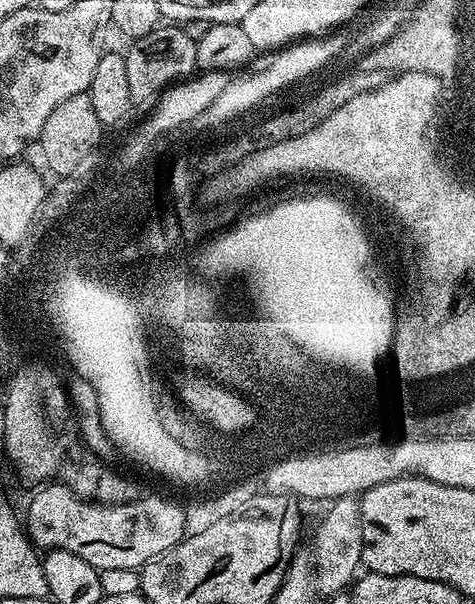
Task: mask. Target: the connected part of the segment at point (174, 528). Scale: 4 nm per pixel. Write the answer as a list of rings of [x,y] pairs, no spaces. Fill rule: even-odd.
[[[48,482],[43,486],[37,487],[36,492],[32,496],[32,501],[28,504],[28,524],[26,520],[26,535],[33,545],[40,550],[66,550],[70,554],[78,554],[78,558],[82,558],[82,562],[90,562],[90,566],[94,566],[98,570],[105,568],[131,568],[141,569],[144,565],[149,564],[151,560],[156,559],[157,556],[162,555],[164,552],[169,552],[172,547],[186,535],[184,529],[184,512],[172,500],[167,500],[164,496],[148,496],[148,494],[141,495],[138,500],[131,500],[125,504],[93,504],[91,500],[83,500],[74,495],[71,490],[64,484],[59,482]]]

